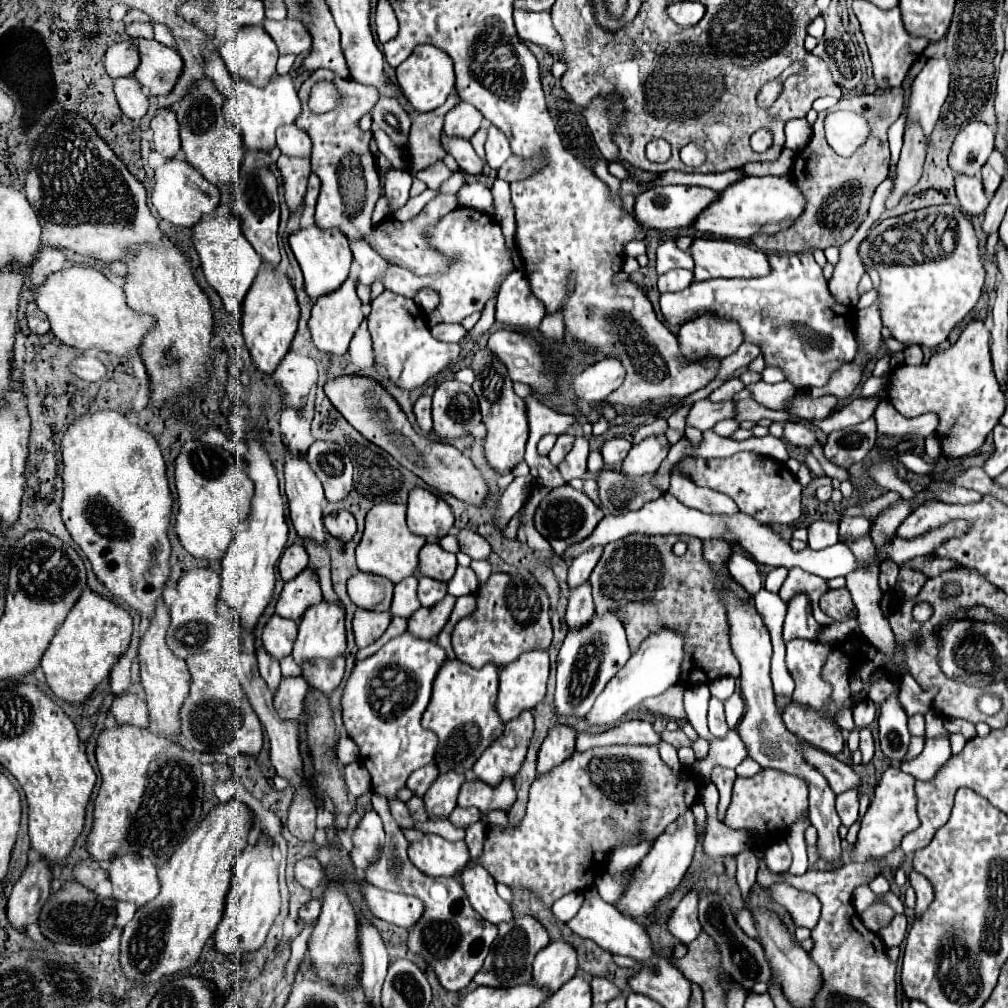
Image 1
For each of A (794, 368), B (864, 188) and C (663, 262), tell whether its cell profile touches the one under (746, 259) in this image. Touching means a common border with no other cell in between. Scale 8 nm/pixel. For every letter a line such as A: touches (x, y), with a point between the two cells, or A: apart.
A: touches (740, 277)
B: touches (757, 247)
C: touches (693, 260)

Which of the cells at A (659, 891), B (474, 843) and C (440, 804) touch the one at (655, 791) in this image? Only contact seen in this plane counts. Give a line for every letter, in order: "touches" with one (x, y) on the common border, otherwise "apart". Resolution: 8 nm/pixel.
A: touches (671, 822)
B: touches (483, 845)
C: apart

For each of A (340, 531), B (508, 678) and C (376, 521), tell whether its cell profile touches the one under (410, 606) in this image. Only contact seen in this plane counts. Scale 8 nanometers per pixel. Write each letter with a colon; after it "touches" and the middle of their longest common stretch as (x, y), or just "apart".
A: apart
B: apart
C: touches (404, 578)

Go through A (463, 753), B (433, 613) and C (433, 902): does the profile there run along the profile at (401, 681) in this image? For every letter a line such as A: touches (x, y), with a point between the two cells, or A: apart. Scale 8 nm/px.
A: touches (426, 708)
B: touches (420, 636)
C: touches (381, 794)

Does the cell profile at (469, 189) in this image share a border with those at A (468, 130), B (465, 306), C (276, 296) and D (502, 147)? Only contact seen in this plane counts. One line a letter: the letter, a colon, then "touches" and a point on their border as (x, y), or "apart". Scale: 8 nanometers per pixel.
A: apart
B: touches (476, 209)
C: apart
D: apart

